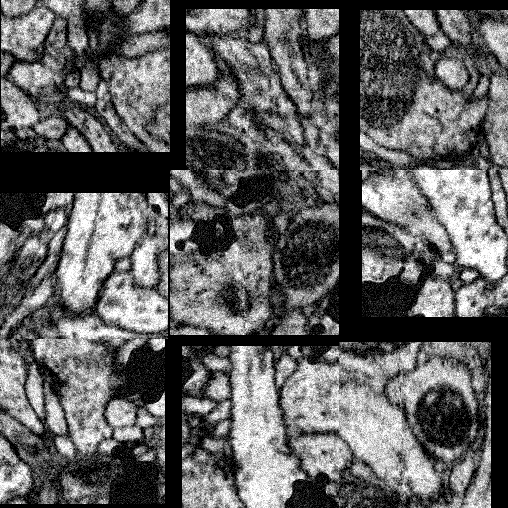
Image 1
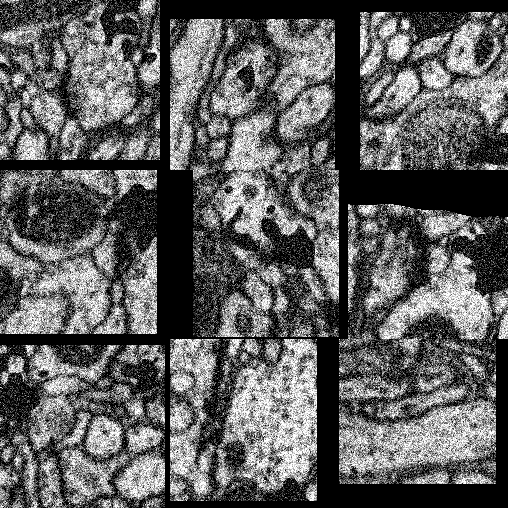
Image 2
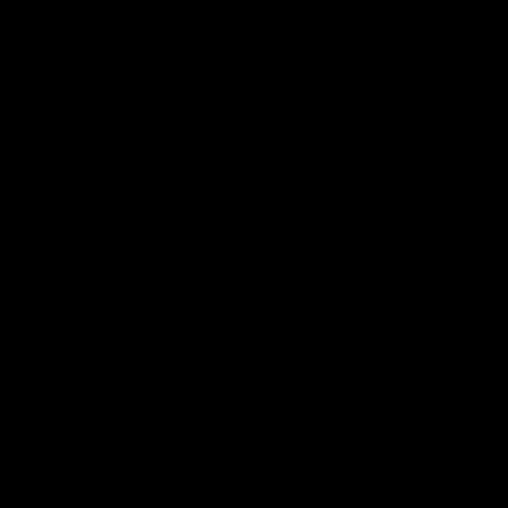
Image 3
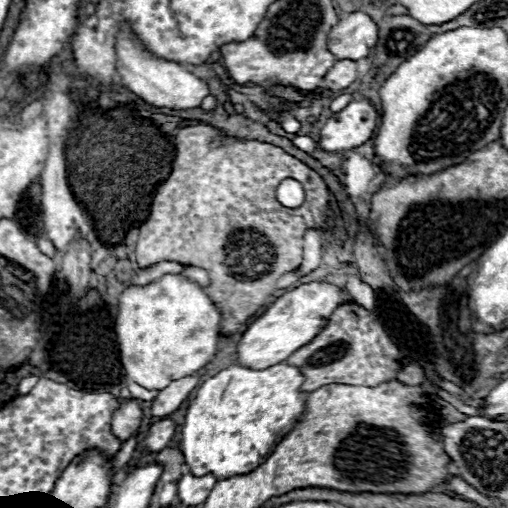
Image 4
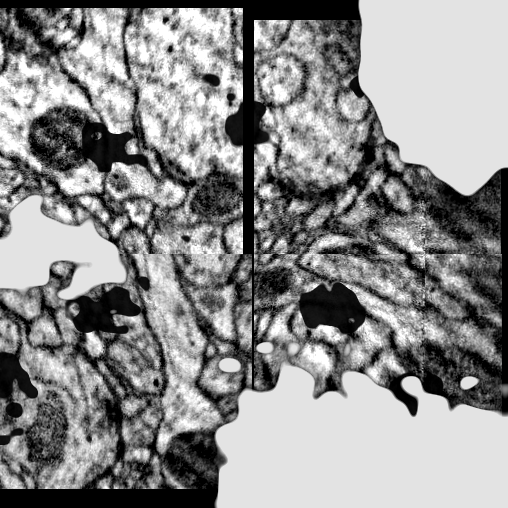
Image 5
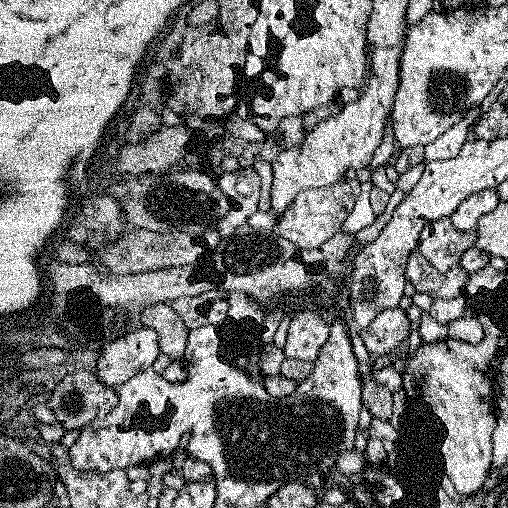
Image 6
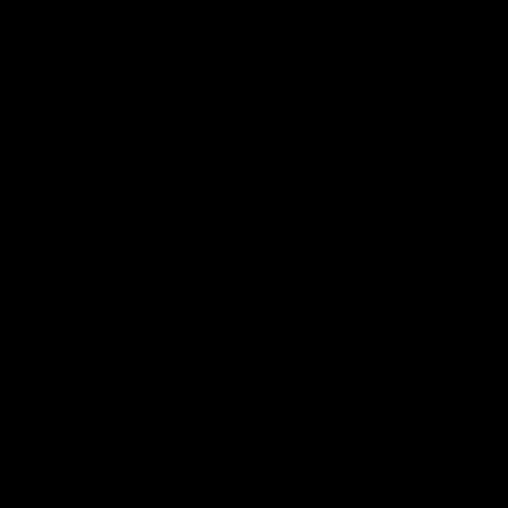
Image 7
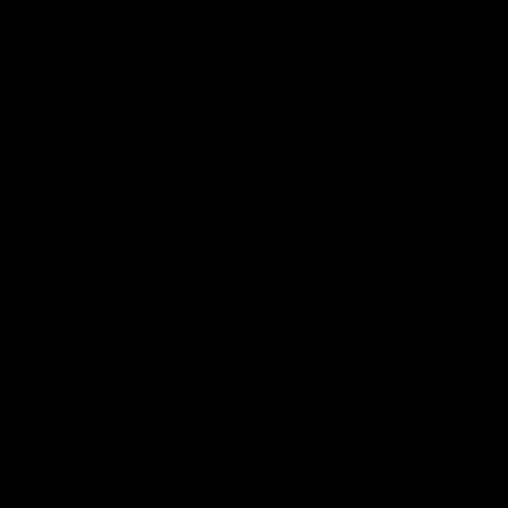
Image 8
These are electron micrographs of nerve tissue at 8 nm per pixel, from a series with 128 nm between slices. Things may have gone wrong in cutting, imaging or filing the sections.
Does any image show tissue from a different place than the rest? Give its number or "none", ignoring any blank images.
4

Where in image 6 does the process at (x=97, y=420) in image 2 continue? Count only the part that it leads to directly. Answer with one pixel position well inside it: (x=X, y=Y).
(x=463, y=218)

